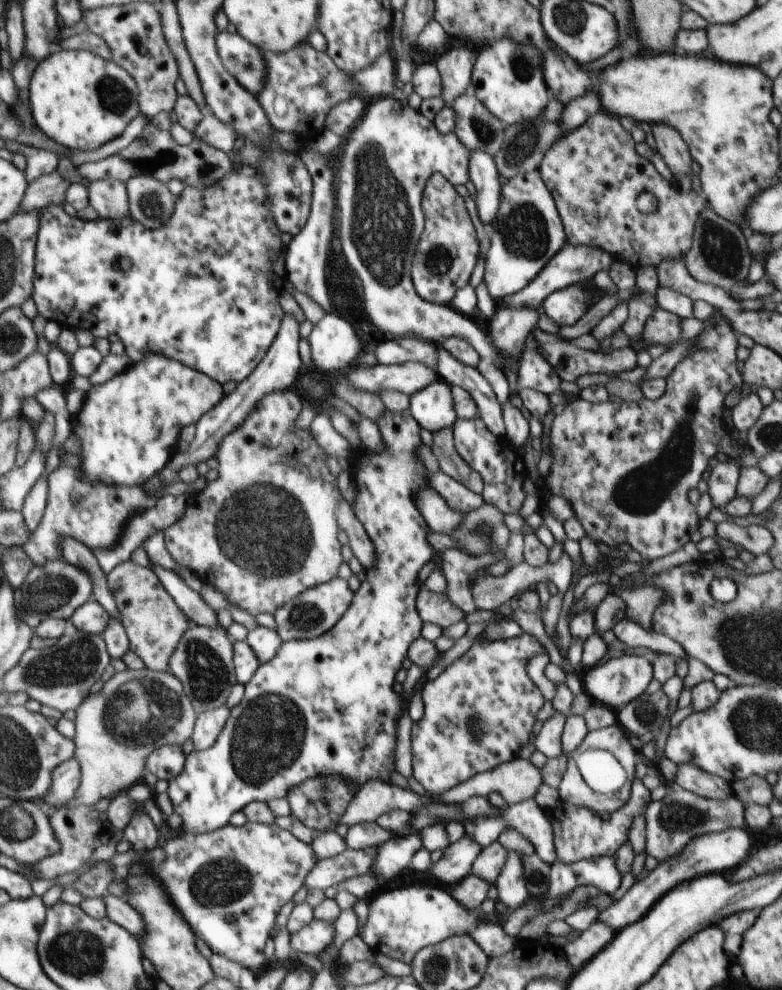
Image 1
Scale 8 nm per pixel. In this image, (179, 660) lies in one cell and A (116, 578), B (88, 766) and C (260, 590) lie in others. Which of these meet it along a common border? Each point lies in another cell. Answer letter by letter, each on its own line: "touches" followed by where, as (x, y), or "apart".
A: touches (175, 649)
B: touches (184, 692)
C: apart

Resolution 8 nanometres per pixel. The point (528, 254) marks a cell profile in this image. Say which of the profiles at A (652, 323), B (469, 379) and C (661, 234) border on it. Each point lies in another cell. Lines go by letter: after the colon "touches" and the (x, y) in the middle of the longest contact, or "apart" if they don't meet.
A: apart
B: apart
C: touches (555, 204)

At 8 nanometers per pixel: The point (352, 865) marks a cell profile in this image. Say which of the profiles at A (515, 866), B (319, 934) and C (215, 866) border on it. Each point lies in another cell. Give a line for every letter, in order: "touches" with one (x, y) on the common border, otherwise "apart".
A: apart
B: apart
C: touches (308, 872)

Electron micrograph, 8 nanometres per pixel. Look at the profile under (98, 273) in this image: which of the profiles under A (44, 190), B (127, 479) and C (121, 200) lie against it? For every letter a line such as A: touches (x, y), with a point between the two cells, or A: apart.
A: touches (49, 205)
B: touches (181, 364)
C: touches (114, 218)

